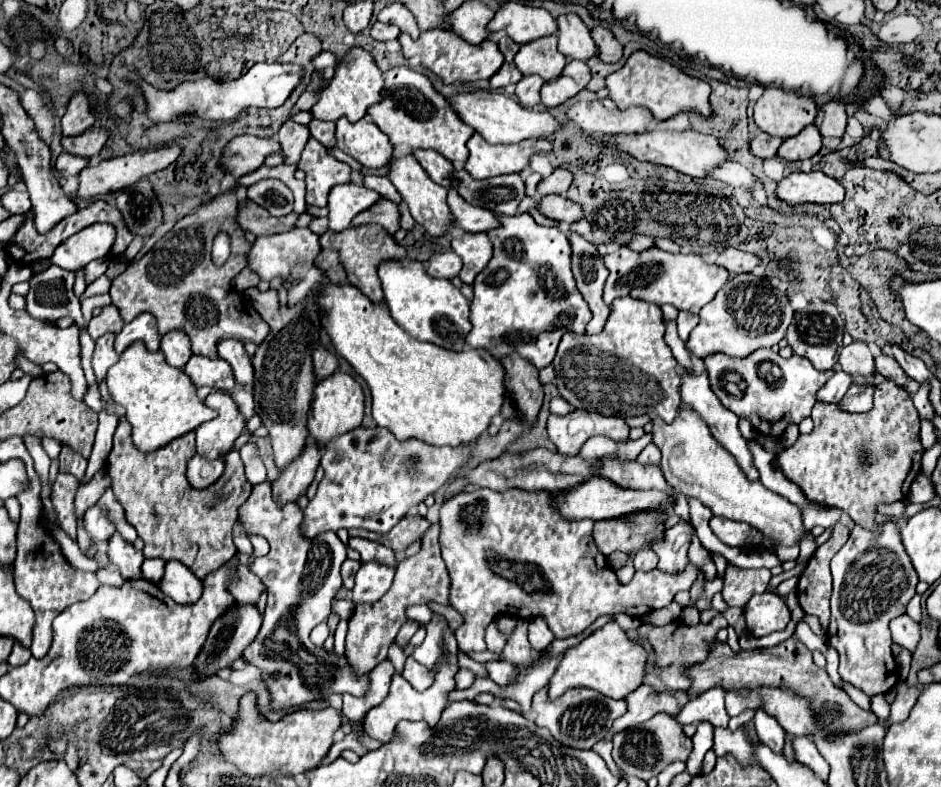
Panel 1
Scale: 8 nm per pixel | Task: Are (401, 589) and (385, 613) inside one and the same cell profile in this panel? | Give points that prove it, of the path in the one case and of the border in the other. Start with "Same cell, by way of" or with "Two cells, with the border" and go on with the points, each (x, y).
Same cell, by way of (390, 600)

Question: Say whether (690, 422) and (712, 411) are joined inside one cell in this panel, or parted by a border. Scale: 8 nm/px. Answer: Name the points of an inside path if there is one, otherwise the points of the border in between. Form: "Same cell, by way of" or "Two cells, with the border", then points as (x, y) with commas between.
Two cells, with the border (682, 402), (693, 407), (704, 419), (715, 441), (735, 458), (745, 477), (752, 481)

